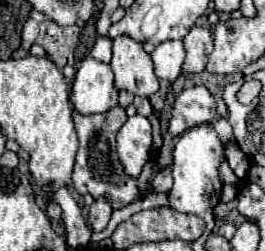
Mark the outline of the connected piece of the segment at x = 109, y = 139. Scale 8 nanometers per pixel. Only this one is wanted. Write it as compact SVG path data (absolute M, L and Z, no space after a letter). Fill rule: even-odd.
M116 106L108 110L106 114L96 114L96 116L80 116L74 112L74 126L78 132L78 154L76 154L76 164L72 172L72 188L78 194L90 194L94 200L104 198L114 210L124 208L140 198L138 190L138 180L128 176L124 172L124 166L118 160L116 154L116 134L124 124L124 108Z

